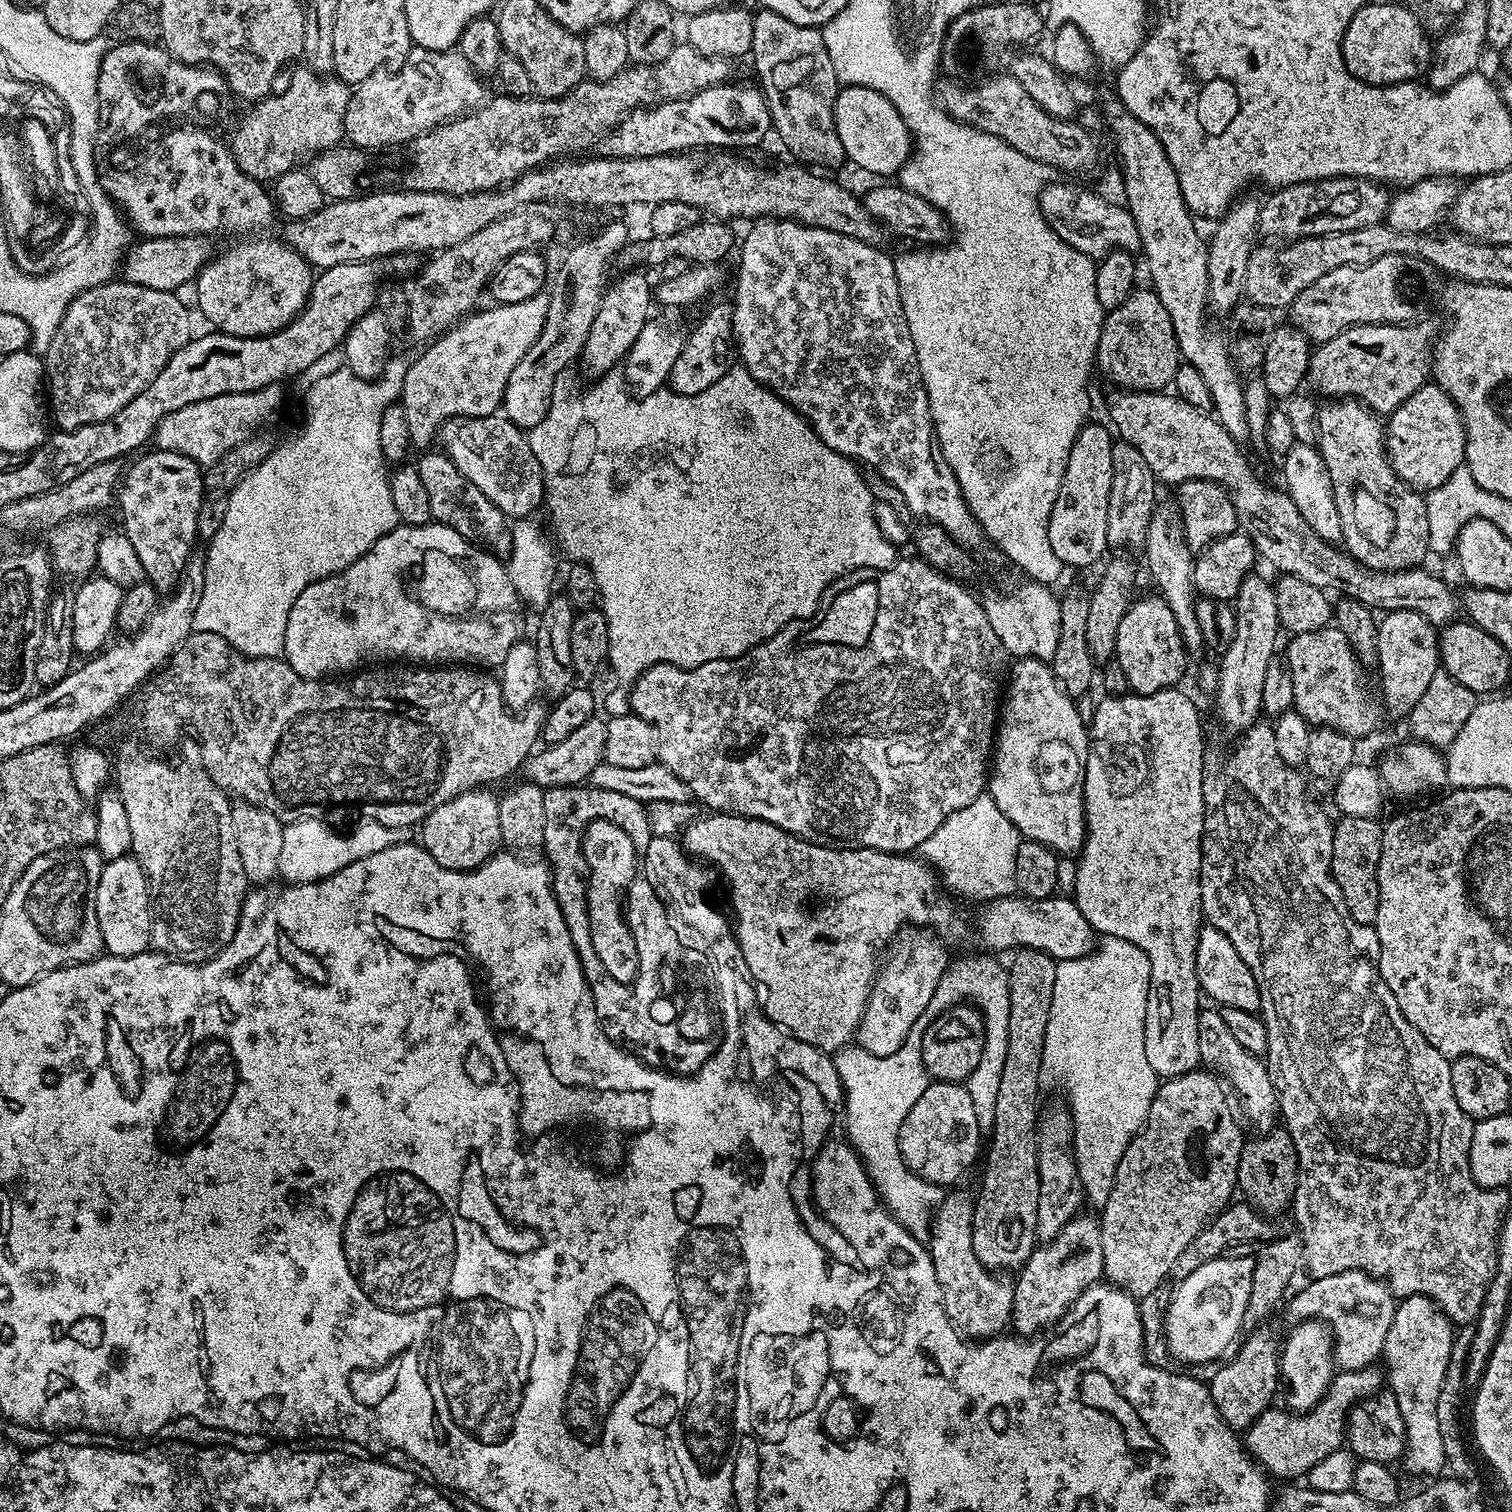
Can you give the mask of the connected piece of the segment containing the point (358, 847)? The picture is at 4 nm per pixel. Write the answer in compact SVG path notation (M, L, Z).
M296 820L292 824L285 824L282 858L278 858L279 879L288 884L312 884L315 880L324 880L338 870L350 866L350 862L358 862L358 858L366 858L370 854L378 854L378 850L405 843L410 835L409 829L382 826L373 820L364 820L357 824L360 825L348 833L336 832L340 830L327 820Z

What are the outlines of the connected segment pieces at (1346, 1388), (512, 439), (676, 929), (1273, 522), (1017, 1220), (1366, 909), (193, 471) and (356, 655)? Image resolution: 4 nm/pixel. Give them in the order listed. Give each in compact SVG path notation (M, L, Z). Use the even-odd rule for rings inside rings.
M1376 1366L1337 1371L1319 1404L1300 1411L1288 1411L1279 1406L1267 1408L1243 1433L1242 1443L1248 1455L1269 1477L1288 1480L1284 1482L1295 1481L1292 1480L1295 1476L1307 1477L1309 1470L1322 1462L1322 1458L1345 1447L1349 1413L1357 1404L1375 1397L1385 1380L1385 1373Z
M503 414L449 418L442 425L442 440L443 436L445 444L443 447L446 449L447 456L454 462L454 466L458 466L462 475L470 482L474 482L474 486L478 486L478 490L482 490L482 494L486 494L486 498L490 498L490 502L494 502L494 506L498 506L498 510L502 510L505 516L528 518L533 515L531 512L539 504L545 503L544 475L538 458L534 458L534 450L530 446L527 435L518 425L511 424Z
M590 784L568 785L547 789L544 794L545 829L541 844L545 859L552 874L552 892L555 894L563 920L570 931L571 944L576 947L580 964L585 970L585 979L590 983L592 1001L596 1011L604 1014L607 1008L664 1008L674 1010L676 998L675 983L672 983L672 972L669 968L660 968L660 956L656 953L659 944L665 944L664 952L675 957L681 947L680 939L689 935L689 927L681 923L670 911L665 897L658 891L657 885L644 874L637 874L630 882L623 899L623 915L629 931L637 942L641 961L646 965L633 980L621 978L604 971L604 966L592 943L591 926L588 914L588 864L582 852L581 839L583 831L594 820L610 821L620 826L633 840L637 853L644 854L650 846L653 834L648 821L648 809L626 794L593 788Z
M1112 390L1108 396L1108 416L1112 419L1111 427L1118 433L1119 439L1125 440L1142 458L1146 458L1150 470L1154 470L1157 481L1164 480L1171 486L1179 486L1187 480L1213 480L1228 491L1228 496L1234 502L1234 510L1239 527L1252 537L1256 551L1261 557L1264 556L1276 568L1281 568L1281 573L1289 576L1297 576L1310 586L1332 590L1332 587L1341 588L1345 597L1360 600L1373 610L1384 608L1385 613L1397 612L1398 610L1414 610L1421 612L1431 624L1443 626L1451 624L1457 619L1462 604L1452 593L1452 588L1440 576L1427 572L1427 567L1417 566L1415 568L1397 568L1394 572L1382 572L1369 570L1349 556L1347 551L1341 550L1337 545L1327 544L1314 530L1308 528L1306 518L1298 514L1298 506L1288 497L1287 491L1268 492L1268 488L1256 477L1250 461L1244 457L1241 441L1230 435L1216 419L1215 415L1209 414L1200 408L1195 408L1190 402L1181 399L1176 394L1170 394L1161 390L1158 392L1134 392L1131 390Z
M1018 948L1011 953L1012 965L1007 965L1006 971L1008 974L1008 989L1010 990L1010 1026L1008 1027L1008 1041L1006 1042L1006 1062L1002 1068L1002 1078L998 1084L998 1102L994 1112L994 1118L990 1125L992 1131L992 1142L990 1148L986 1150L986 1155L983 1157L984 1173L980 1176L980 1193L975 1193L974 1203L972 1206L972 1241L974 1242L974 1254L978 1254L978 1260L986 1266L989 1272L993 1274L1008 1274L1013 1270L1019 1270L1024 1267L1024 1264L1030 1258L1030 1254L1038 1247L1038 1237L1036 1234L1036 1223L1038 1222L1038 1186L1040 1179L1038 1178L1038 1115L1036 1116L1036 1099L1040 1096L1040 1080L1042 1081L1042 1046L1046 1038L1046 1022L1050 1022L1050 1006L1054 1002L1054 982L1056 981L1056 970L1058 961L1050 954L1043 952L1040 949L1034 948Z
M1344 814L1335 821L1334 850L1332 851L1332 877L1338 882L1338 890L1342 890L1342 898L1346 902L1346 910L1350 910L1350 918L1359 924L1375 925L1378 918L1378 862L1382 854L1383 827L1370 817L1356 817Z
M151 450L145 456L140 456L132 465L127 465L114 497L115 507L120 507L120 516L124 519L122 531L134 546L134 554L138 554L138 562L142 562L142 570L147 583L156 589L157 593L168 594L180 581L182 570L188 557L193 555L192 543L198 540L198 512L200 503L204 500L206 489L201 465L188 456L177 452L161 452Z
M431 522L424 525L410 525L401 523L399 526L378 538L366 554L362 554L348 568L343 568L332 576L327 576L321 580L315 580L290 606L290 618L286 618L286 634L284 635L283 659L287 660L288 665L302 678L319 680L321 678L336 678L339 672L351 673L359 669L364 656L393 656L396 662L415 662L420 666L444 666L451 662L453 665L468 666L488 666L492 664L499 666L510 651L510 646L514 646L525 635L524 616L520 613L522 601L517 596L514 586L508 577L508 569L497 557L490 552L485 552L483 548L472 544L462 538L454 530L450 530L444 524Z

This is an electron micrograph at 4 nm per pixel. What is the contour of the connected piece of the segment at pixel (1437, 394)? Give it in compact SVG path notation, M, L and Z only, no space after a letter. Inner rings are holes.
M1434 382L1423 384L1387 417L1386 447L1392 469L1401 480L1417 490L1431 490L1442 486L1442 482L1446 482L1446 478L1450 478L1450 474L1454 474L1454 470L1464 464L1464 423L1456 409L1456 403Z

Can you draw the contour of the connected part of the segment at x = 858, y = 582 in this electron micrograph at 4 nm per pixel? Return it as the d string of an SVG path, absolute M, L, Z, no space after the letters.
M858 568L832 581L820 599L820 607L807 620L796 620L796 634L802 634L808 642L838 644L844 648L864 648L876 616L878 600L878 568Z

